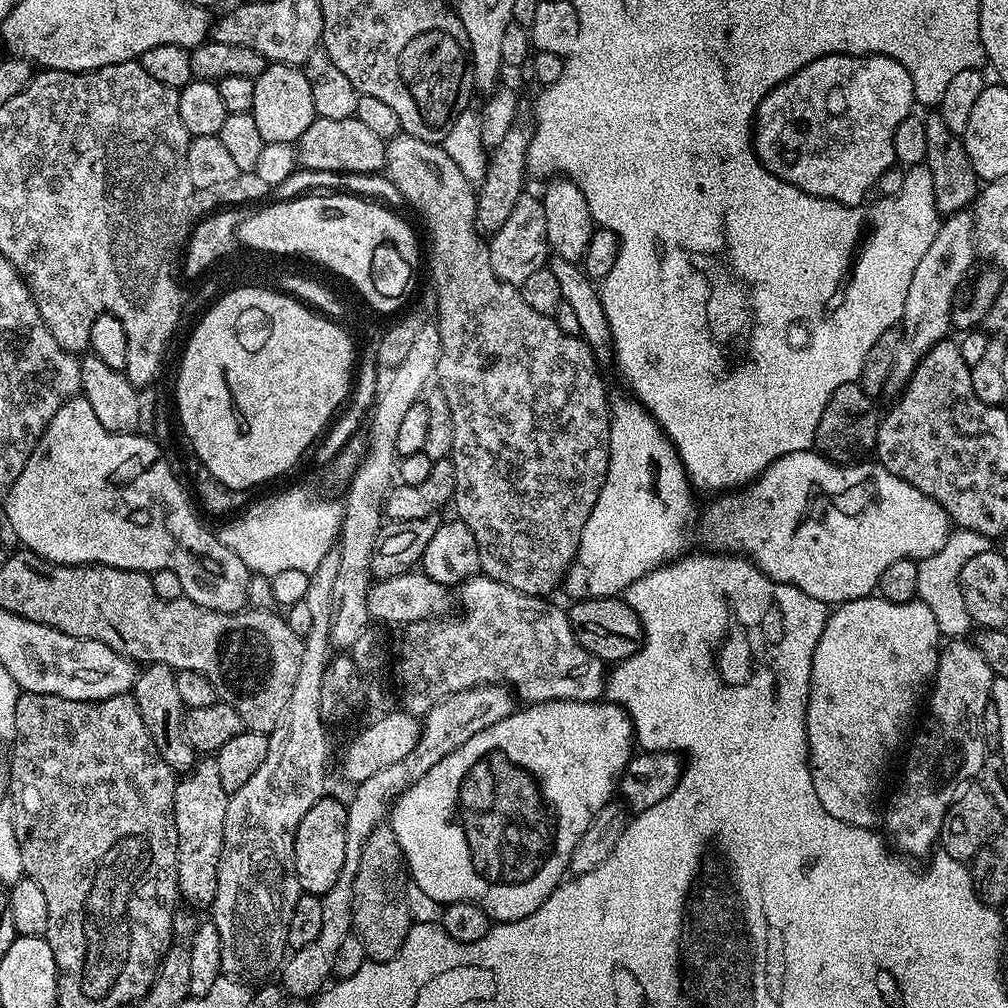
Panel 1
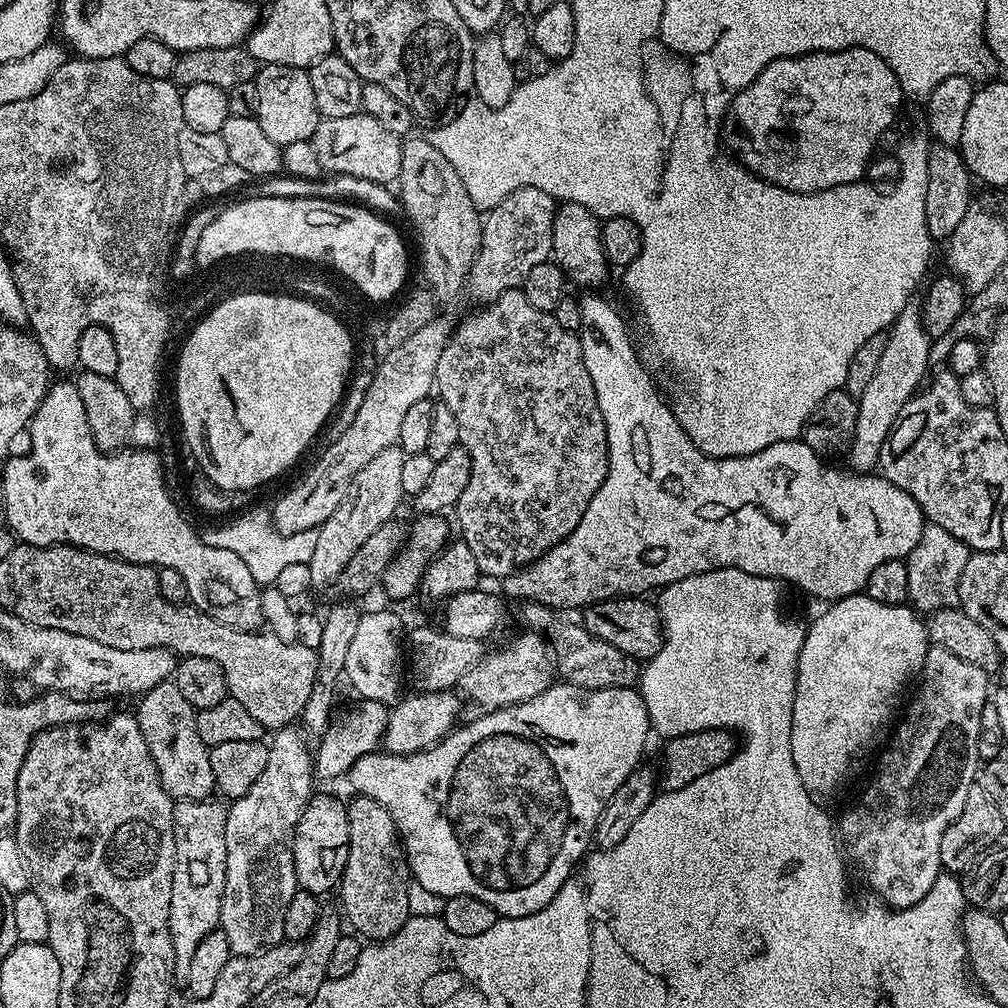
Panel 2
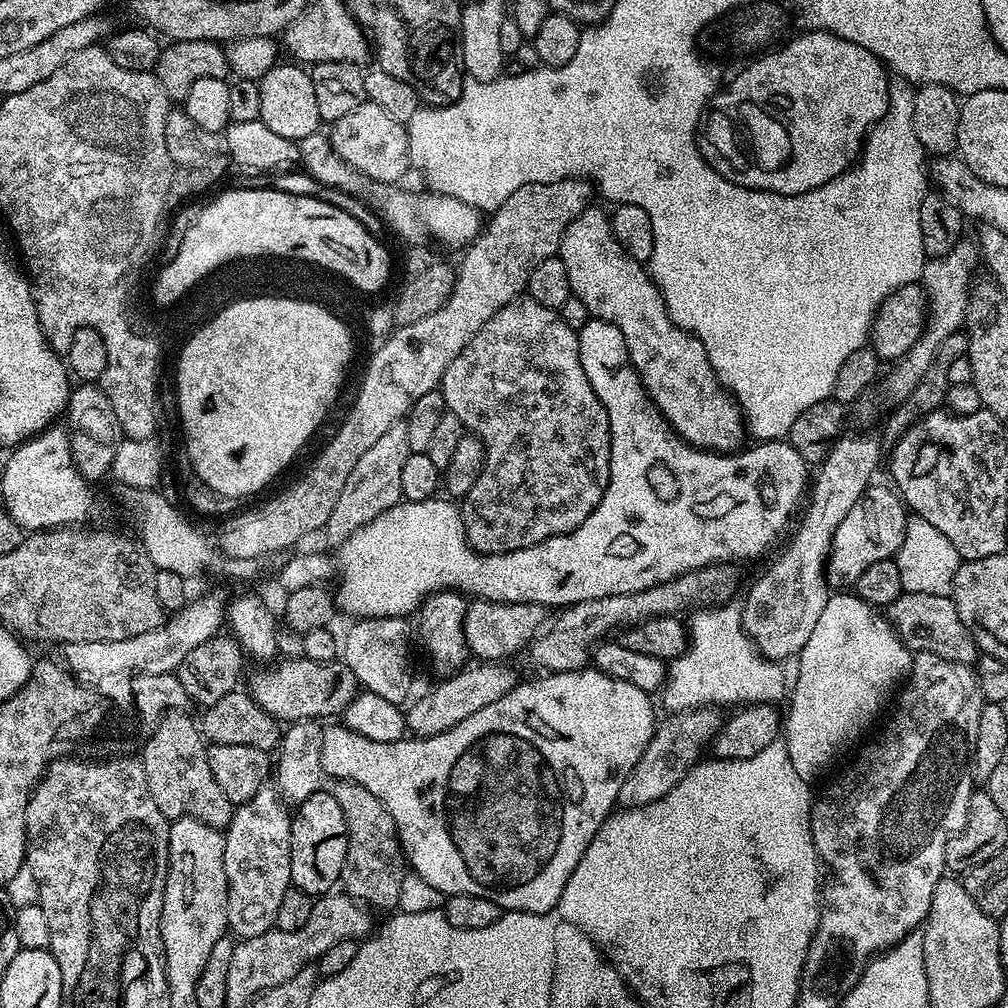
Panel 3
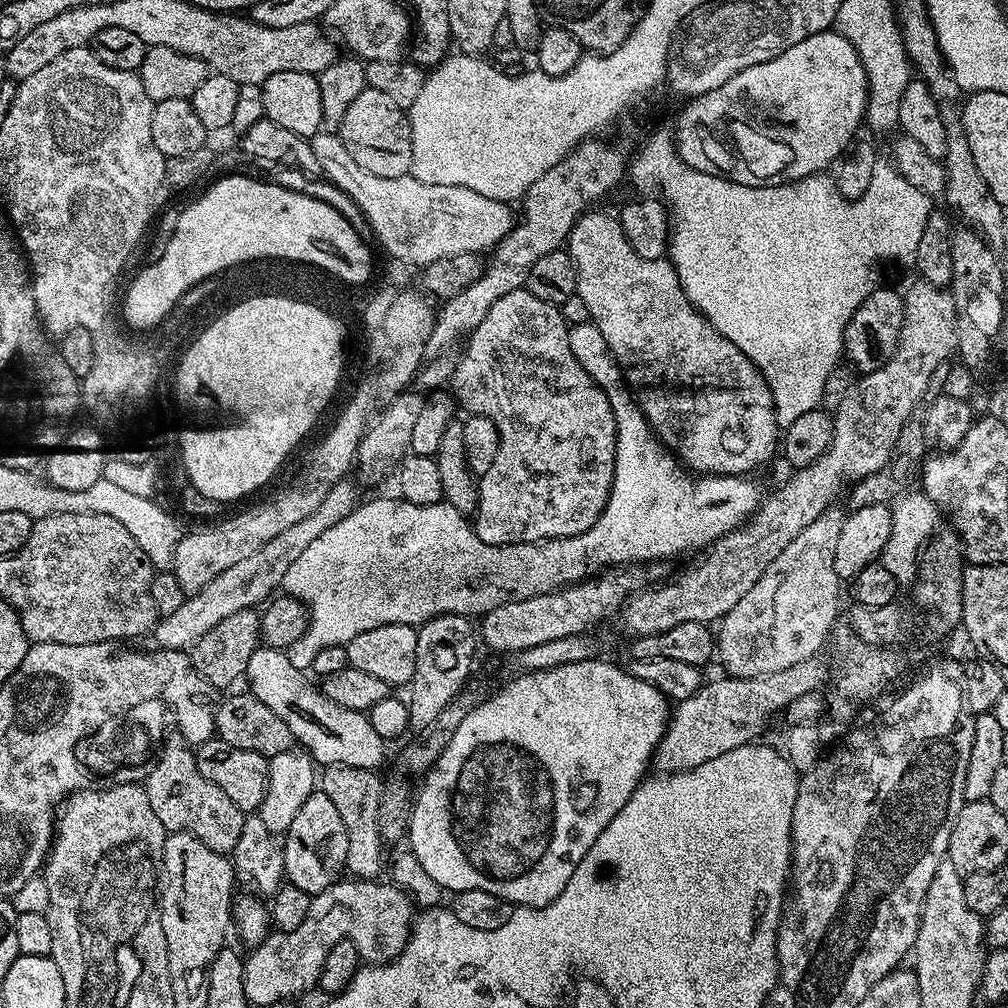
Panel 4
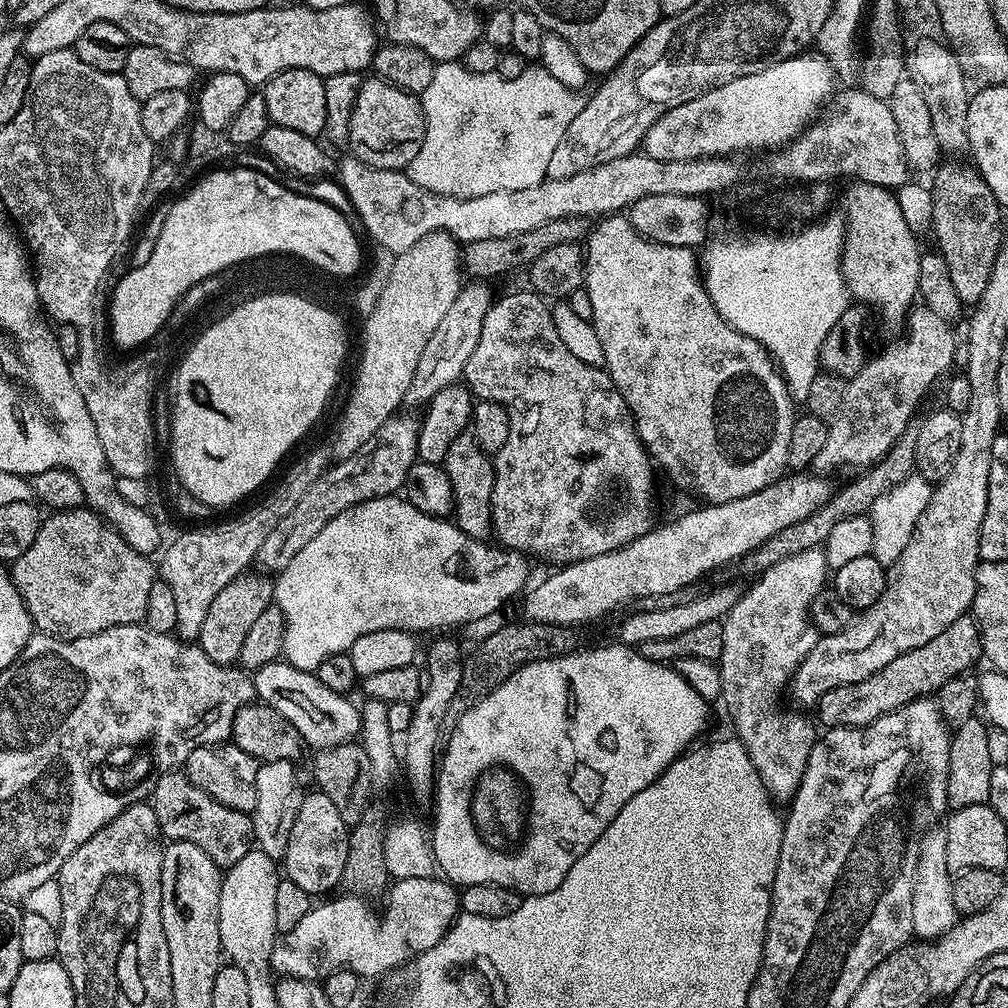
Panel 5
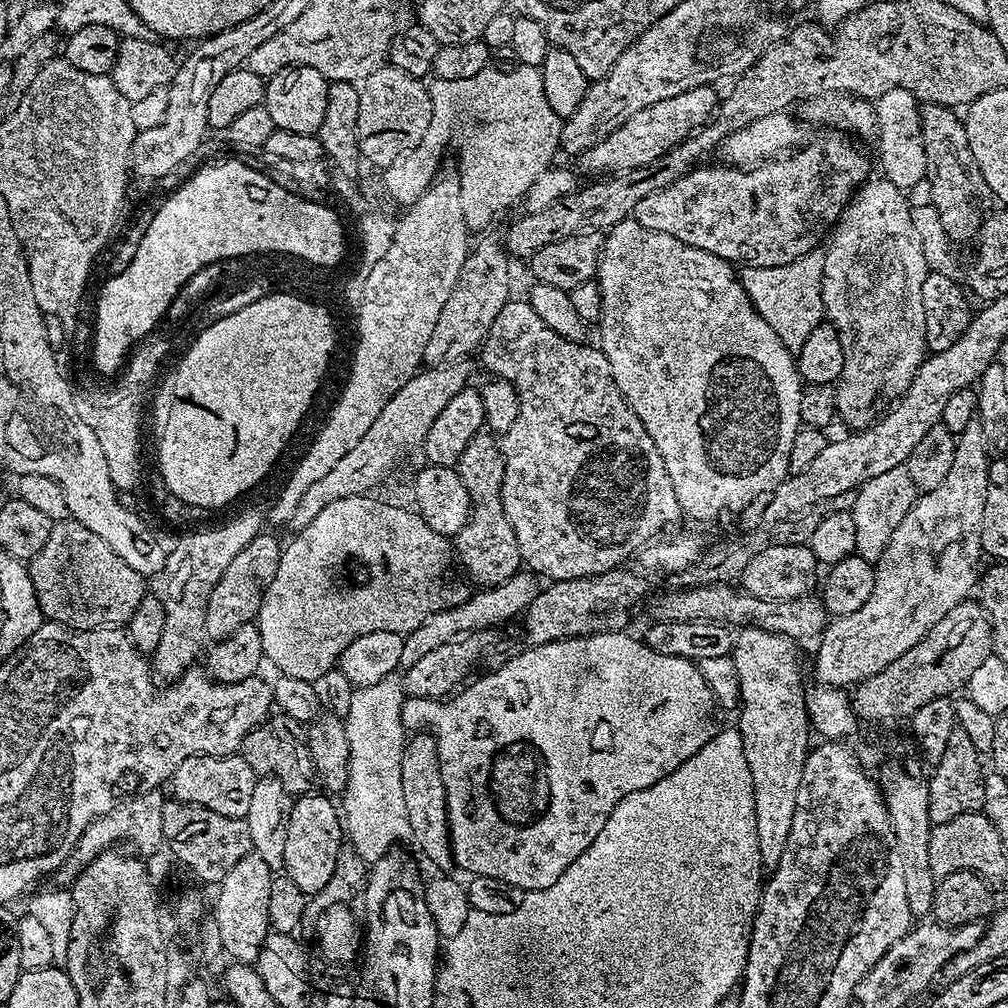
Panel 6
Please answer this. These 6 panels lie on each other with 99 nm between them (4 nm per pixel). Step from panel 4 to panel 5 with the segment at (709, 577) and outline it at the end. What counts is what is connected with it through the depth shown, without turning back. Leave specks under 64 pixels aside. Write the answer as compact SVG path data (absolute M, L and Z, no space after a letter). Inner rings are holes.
M923 306L913 307L903 329L904 341L886 349L877 360L869 359L864 369L847 381L842 410L838 410L829 423L826 446L822 446L815 462L817 469L864 470L884 458L898 442L899 436L913 423L912 415L920 399L951 366L956 356L956 336L952 328L953 325L934 314L934 310Z

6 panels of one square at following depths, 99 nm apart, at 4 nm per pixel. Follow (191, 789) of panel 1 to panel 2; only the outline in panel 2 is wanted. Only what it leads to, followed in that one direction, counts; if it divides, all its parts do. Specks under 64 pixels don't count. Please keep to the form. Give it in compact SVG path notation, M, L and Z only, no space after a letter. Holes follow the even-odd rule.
M215 799L181 800L173 807L174 846L174 882L170 890L170 938L174 946L174 972L177 977L187 977L194 950L215 928L220 927L220 911L224 901L224 883L226 882L226 818L228 809L222 803L215 804Z

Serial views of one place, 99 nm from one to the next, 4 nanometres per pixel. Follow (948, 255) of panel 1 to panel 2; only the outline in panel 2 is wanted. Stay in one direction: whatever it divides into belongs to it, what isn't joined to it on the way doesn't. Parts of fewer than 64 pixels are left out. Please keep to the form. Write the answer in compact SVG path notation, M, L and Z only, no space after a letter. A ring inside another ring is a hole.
M910 302L898 314L892 327L887 329L886 350L878 362L866 390L858 397L858 426L854 426L854 438L846 453L847 467L851 471L868 474L880 463L880 447L892 433L892 427L900 419L906 402L916 395L922 381L929 375L928 355L932 340L924 326L924 317L919 303Z

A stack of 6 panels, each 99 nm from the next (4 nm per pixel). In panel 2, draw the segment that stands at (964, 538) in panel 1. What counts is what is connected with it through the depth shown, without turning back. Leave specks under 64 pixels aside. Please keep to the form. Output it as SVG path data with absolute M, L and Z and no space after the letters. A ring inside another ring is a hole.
M925 523L918 546L906 558L910 574L910 594L908 599L913 609L931 614L943 608L954 608L960 603L960 579L966 566L970 550L954 534L942 530L942 526Z

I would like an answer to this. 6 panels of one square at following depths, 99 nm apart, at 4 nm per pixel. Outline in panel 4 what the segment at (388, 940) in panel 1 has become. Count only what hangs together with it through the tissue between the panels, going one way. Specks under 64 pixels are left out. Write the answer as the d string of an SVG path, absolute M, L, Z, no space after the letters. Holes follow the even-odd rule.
M330 764L318 776L319 791L324 792L326 798L330 798L330 802L334 802L334 807L342 818L342 826L346 826L348 839L346 868L358 880L375 880L381 875L379 872L383 868L385 871L386 868L386 860L384 864L386 843L384 837L380 835L378 824L382 780L376 775L375 771L367 768Z

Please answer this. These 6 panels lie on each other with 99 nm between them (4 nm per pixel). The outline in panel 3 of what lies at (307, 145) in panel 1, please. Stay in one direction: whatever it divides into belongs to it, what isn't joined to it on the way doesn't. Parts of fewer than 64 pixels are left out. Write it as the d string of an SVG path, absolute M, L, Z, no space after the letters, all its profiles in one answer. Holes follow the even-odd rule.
M365 99L362 106L350 110L331 125L330 139L334 150L354 170L368 176L377 184L396 184L410 172L408 159L408 130L401 121L395 120L382 106Z

